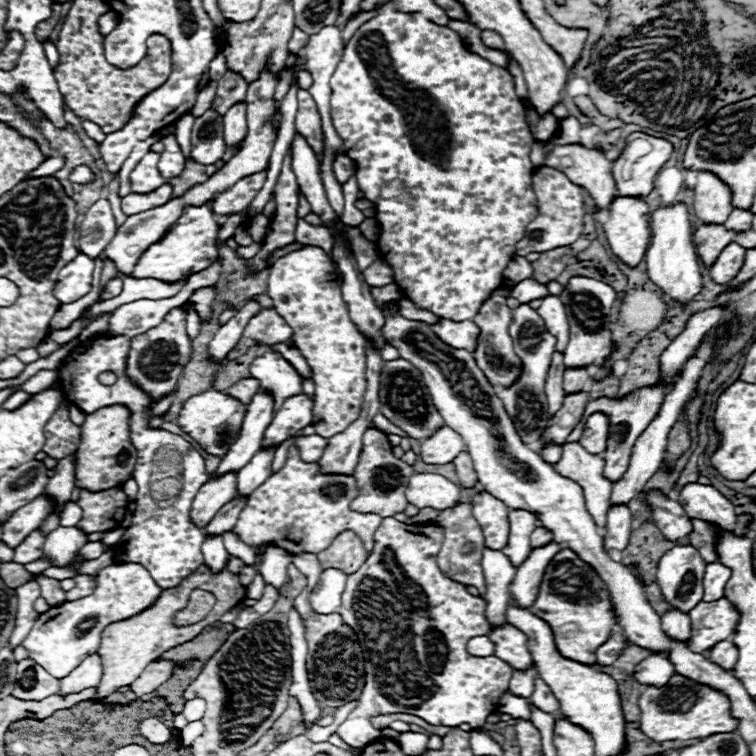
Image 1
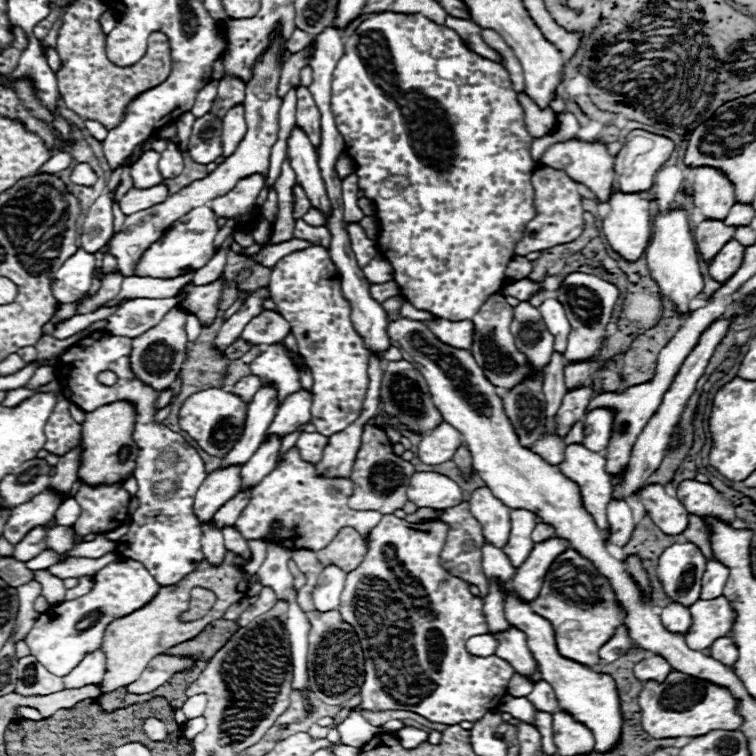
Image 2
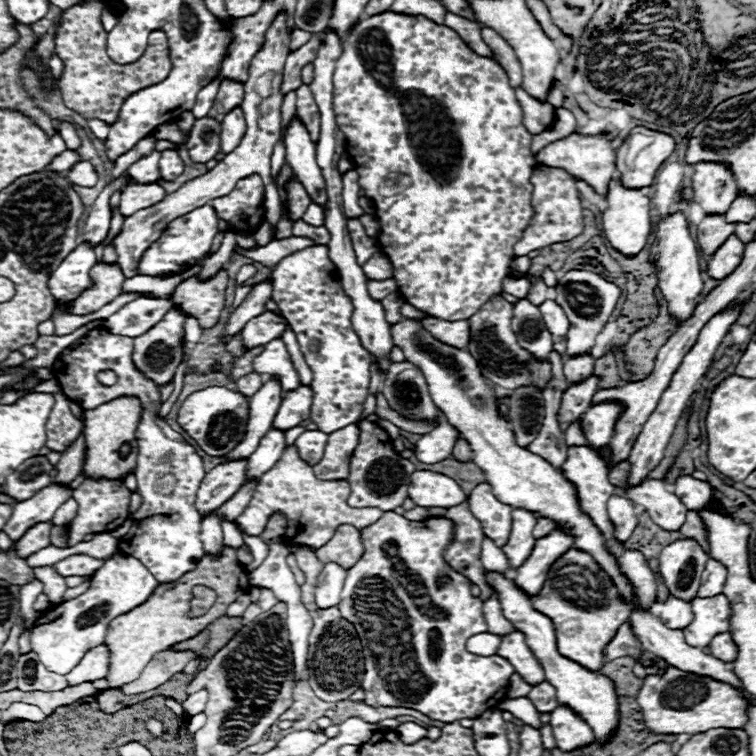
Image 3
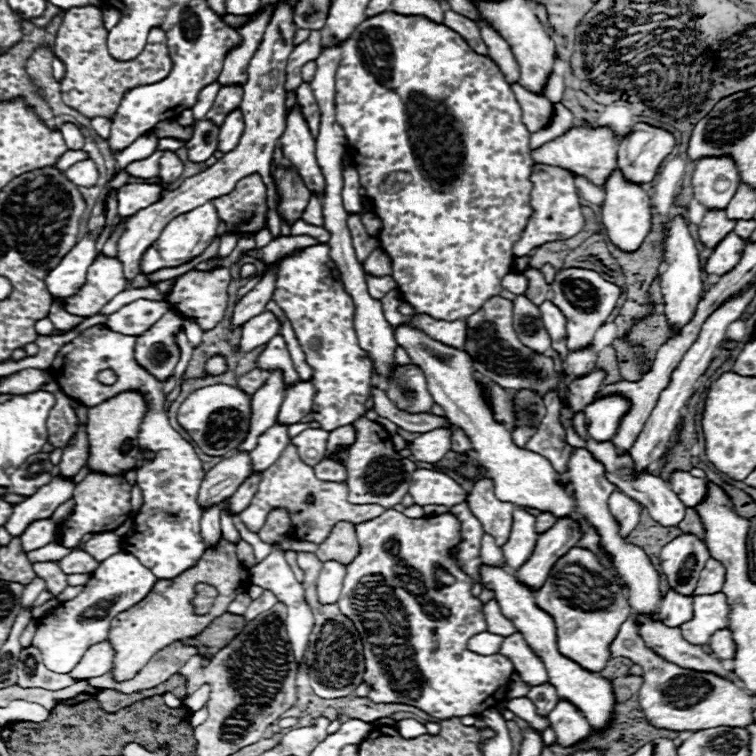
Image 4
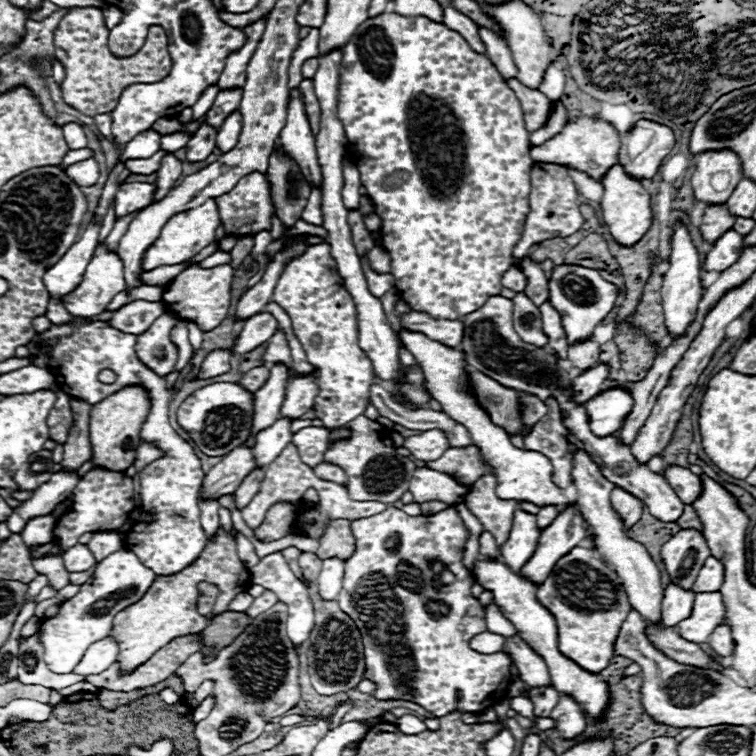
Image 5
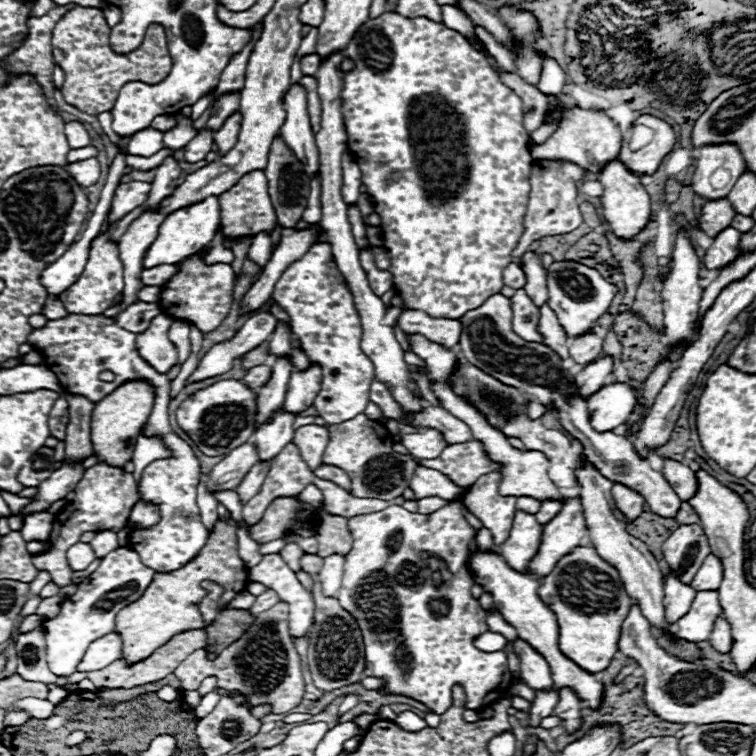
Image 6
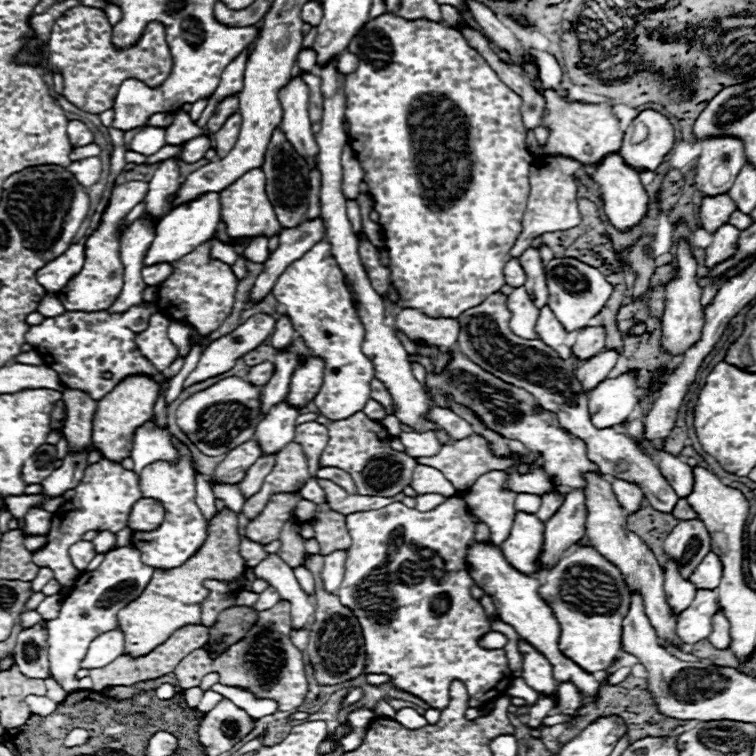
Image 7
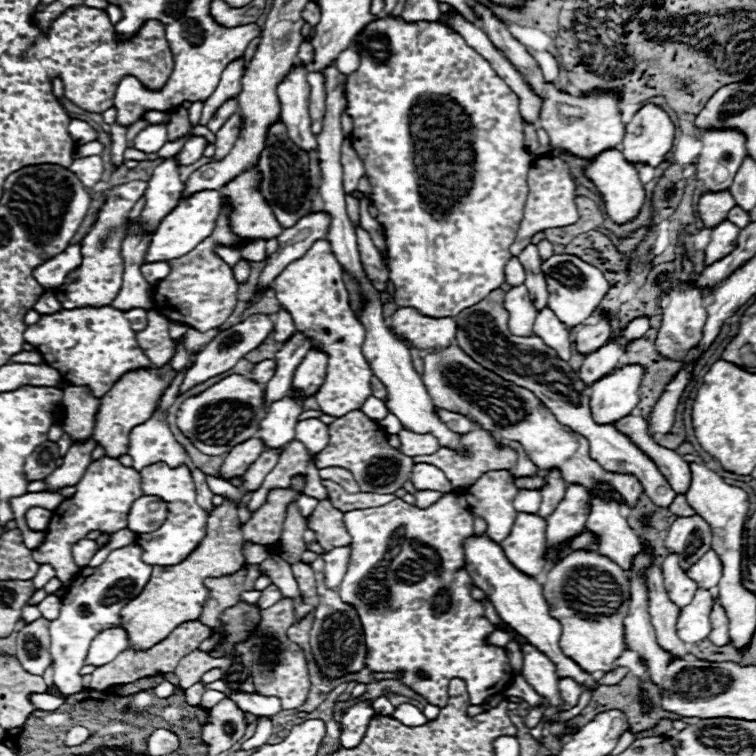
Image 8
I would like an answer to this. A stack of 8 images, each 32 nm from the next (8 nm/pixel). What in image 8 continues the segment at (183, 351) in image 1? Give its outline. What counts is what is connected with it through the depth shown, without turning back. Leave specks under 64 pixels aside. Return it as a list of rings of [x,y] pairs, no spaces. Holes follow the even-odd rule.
[[[148,312],[148,326],[138,332],[136,340],[142,348],[142,352],[150,358],[152,364],[162,366],[166,364],[174,354],[174,344],[168,334],[170,320],[166,316],[160,316],[158,312]]]

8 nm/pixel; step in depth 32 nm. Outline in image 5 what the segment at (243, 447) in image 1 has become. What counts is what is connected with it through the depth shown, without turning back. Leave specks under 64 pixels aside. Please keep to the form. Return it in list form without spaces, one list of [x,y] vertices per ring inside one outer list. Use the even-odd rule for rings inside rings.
[[[272,364],[268,382],[254,394],[256,416],[252,420],[252,436],[278,418],[286,394],[286,384],[288,384],[288,368],[284,364]]]

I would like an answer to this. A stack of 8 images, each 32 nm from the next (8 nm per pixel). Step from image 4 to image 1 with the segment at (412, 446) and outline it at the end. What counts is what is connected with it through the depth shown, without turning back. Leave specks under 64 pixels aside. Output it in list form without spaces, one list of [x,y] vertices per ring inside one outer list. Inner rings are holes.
[[[442,426],[434,436],[422,442],[418,456],[426,464],[446,464],[452,462],[464,448],[464,440],[452,428]]]

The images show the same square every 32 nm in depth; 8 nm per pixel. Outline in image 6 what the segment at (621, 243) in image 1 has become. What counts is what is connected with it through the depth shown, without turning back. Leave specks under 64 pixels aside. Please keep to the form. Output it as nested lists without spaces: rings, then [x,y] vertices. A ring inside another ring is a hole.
[[[616,158],[616,160],[608,162],[602,172],[598,172],[596,180],[602,184],[602,190],[604,190],[604,194],[602,194],[604,218],[610,224],[610,228],[614,230],[614,234],[624,236],[624,238],[638,234],[650,218],[650,196],[644,190],[644,186],[640,184],[640,178],[634,172],[630,172],[620,162],[620,158]]]

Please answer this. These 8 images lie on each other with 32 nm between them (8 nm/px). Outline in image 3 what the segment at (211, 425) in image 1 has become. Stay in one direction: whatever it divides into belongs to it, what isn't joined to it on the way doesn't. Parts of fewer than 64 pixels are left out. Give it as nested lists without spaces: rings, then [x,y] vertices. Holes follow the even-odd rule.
[[[208,386],[190,394],[178,412],[178,424],[196,440],[196,444],[210,456],[226,456],[244,438],[248,424],[250,400],[226,386]]]

